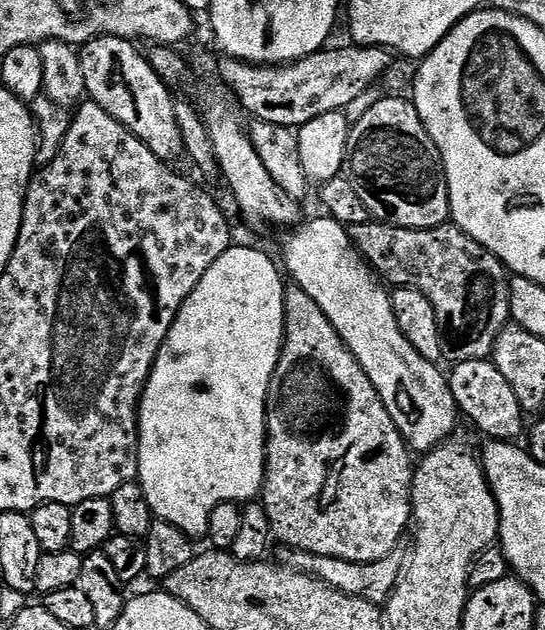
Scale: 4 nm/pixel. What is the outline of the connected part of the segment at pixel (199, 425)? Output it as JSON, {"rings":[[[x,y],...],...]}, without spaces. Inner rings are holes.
{"rings":[[[231,244],[230,248],[204,271],[200,283],[188,295],[186,302],[180,307],[160,351],[156,355],[150,377],[146,380],[146,389],[142,393],[142,404],[138,407],[138,484],[142,486],[148,499],[148,507],[154,512],[155,518],[172,523],[184,535],[191,539],[206,537],[208,519],[212,511],[220,503],[233,501],[235,503],[250,503],[261,494],[262,483],[266,479],[266,400],[268,387],[272,383],[272,375],[276,371],[276,363],[282,354],[282,340],[286,338],[286,312],[284,299],[286,285],[279,266],[266,253],[258,249],[249,249],[246,245]]]}

